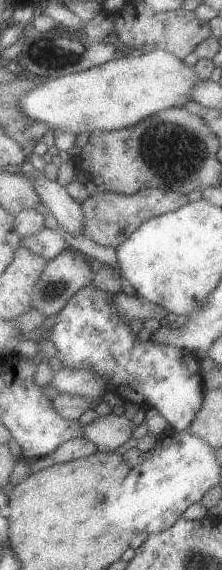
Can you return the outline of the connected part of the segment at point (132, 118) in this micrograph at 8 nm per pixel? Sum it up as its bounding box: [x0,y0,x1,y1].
[16,49,202,134]

